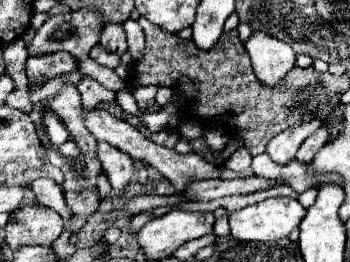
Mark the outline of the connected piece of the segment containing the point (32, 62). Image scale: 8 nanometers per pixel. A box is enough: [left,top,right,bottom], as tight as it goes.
[26,52,76,84]

